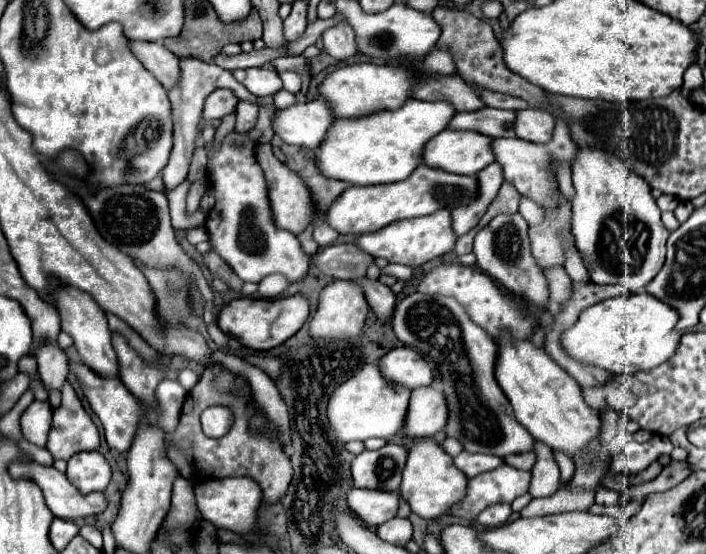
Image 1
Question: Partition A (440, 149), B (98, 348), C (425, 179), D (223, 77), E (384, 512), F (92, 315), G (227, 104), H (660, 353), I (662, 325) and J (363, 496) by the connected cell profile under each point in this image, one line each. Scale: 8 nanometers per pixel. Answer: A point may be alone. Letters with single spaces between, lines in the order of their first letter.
A
B F
C
D
E J
G
H I

